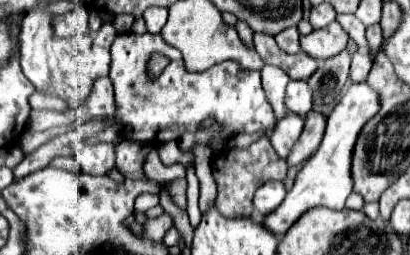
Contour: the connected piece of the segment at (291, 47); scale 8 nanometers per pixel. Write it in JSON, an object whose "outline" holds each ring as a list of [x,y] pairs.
{"outline":[[[287,27],[287,31],[281,31],[279,35],[275,35],[275,41],[277,41],[277,45],[279,45],[283,51],[287,51],[287,53],[297,53],[297,51],[301,51],[297,27]]]}

